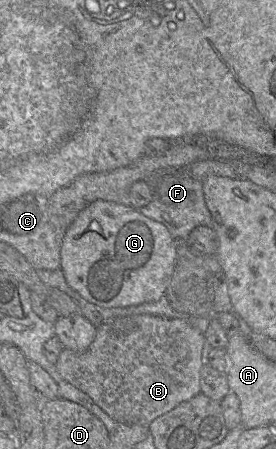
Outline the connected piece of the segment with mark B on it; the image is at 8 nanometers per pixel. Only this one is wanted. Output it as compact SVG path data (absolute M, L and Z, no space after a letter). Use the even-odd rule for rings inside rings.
M149 314L130 315L114 318L97 327L93 342L84 352L75 352L68 348L63 348L60 352L57 362L55 363L55 366L60 376L65 381L87 394L96 405L98 405L111 419L117 423L148 426L157 417L171 411L182 402L190 400L200 393L200 371L202 368L201 357L204 342L204 334L192 327L183 319L165 318Z

